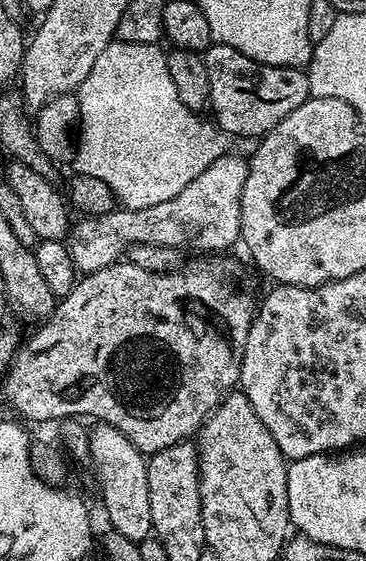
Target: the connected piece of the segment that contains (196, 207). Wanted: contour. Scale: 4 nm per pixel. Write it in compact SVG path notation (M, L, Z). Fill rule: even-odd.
M234 154L219 156L184 192L172 196L161 204L149 208L128 210L116 208L110 213L81 217L71 227L68 249L75 269L82 274L91 274L102 267L111 266L125 255L134 243L164 245L183 248L191 246L194 252L226 252L233 242L242 236L240 208L244 180L248 180L248 162Z

